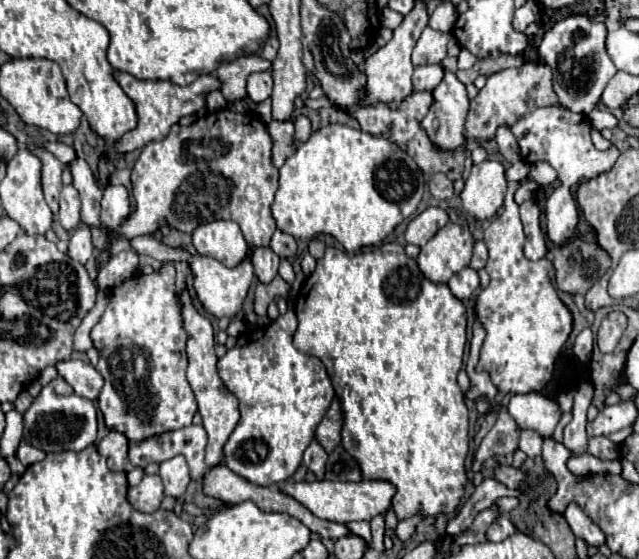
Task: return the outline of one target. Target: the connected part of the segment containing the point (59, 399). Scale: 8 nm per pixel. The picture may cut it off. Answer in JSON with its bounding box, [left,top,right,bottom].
[23,377,97,451]

